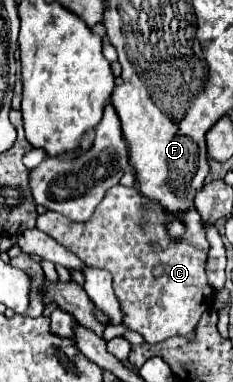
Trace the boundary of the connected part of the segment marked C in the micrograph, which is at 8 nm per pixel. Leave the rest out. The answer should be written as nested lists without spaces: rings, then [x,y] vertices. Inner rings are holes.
[[[114,185],[110,191],[106,191],[102,203],[96,207],[96,213],[92,215],[90,221],[74,223],[54,211],[46,211],[44,215],[38,217],[36,229],[54,237],[58,243],[62,243],[74,255],[78,255],[88,267],[110,271],[114,279],[116,297],[120,299],[122,311],[126,315],[124,325],[128,325],[132,331],[138,331],[146,339],[146,343],[160,343],[174,335],[192,337],[200,315],[212,307],[212,299],[214,299],[214,291],[210,289],[204,275],[208,241],[200,221],[200,213],[194,207],[182,211],[180,221],[184,223],[186,233],[178,241],[170,237],[166,229],[168,221],[170,215],[156,201],[144,197],[136,187]]]

